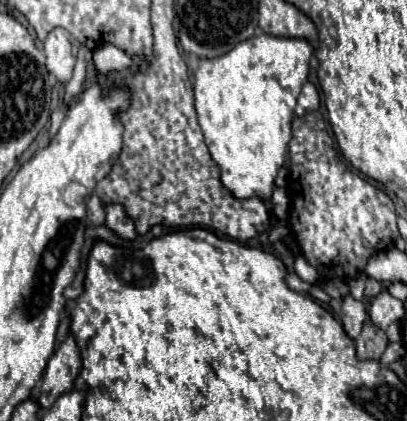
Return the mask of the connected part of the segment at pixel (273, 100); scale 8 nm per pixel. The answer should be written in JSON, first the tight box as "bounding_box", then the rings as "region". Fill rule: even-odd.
{"bounding_box":[193,34,311,198],"region":[[[259,34],[221,58],[199,60],[193,84],[199,126],[211,158],[219,164],[221,182],[235,198],[271,198],[277,172],[287,158],[291,118],[309,74],[311,52],[307,40]]]}

